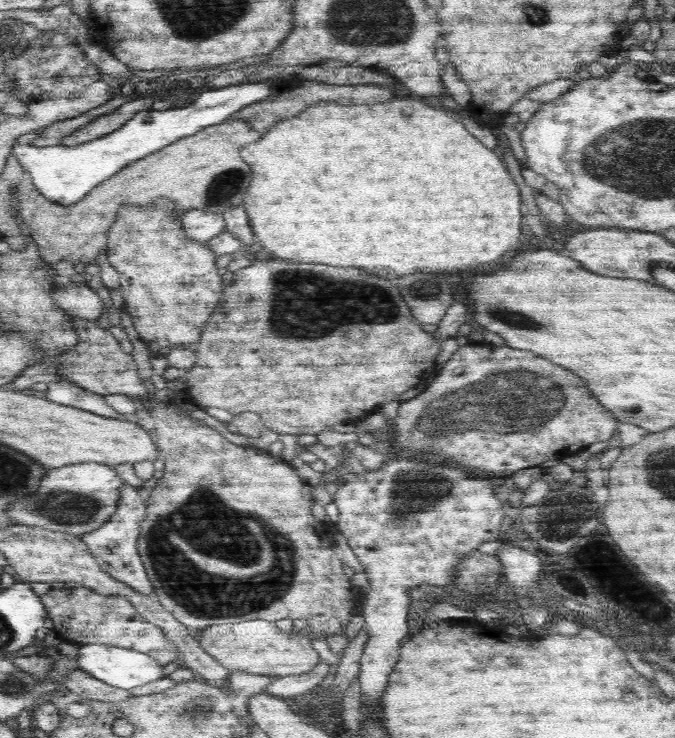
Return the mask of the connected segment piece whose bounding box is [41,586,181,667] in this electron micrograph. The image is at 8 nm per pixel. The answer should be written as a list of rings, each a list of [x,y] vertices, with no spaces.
[[[53,586],[41,596],[48,618],[54,623],[53,631],[68,643],[105,644],[106,646],[132,649],[152,656],[162,667],[178,663],[181,666],[181,652],[166,639],[163,631],[147,622],[138,610],[122,596],[103,596],[86,588],[62,588]]]

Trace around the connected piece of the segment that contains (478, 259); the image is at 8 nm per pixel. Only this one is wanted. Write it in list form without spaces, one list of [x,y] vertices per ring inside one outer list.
[[[402,98],[402,100],[392,100],[374,106],[338,106],[338,104],[322,104],[322,102],[312,104],[299,116],[279,121],[257,142],[245,145],[240,150],[240,155],[250,165],[254,178],[241,202],[246,209],[257,246],[269,250],[275,259],[316,262],[316,264],[342,266],[342,268],[366,268],[368,274],[384,276],[392,280],[416,272],[464,270],[470,266],[498,260],[514,244],[518,244],[520,222],[522,222],[520,190],[513,180],[514,177],[506,169],[500,153],[484,147],[476,137],[464,129],[460,120],[452,117],[450,110],[444,107],[434,108],[416,100],[418,99],[414,98],[412,102]]]

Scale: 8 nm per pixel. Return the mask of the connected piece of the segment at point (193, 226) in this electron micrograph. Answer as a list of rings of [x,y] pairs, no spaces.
[[[190,210],[184,214],[184,230],[192,240],[208,242],[211,238],[224,232],[224,217],[222,213]]]

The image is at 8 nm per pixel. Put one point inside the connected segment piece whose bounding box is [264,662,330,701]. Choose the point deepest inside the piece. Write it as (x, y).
(287, 687)

